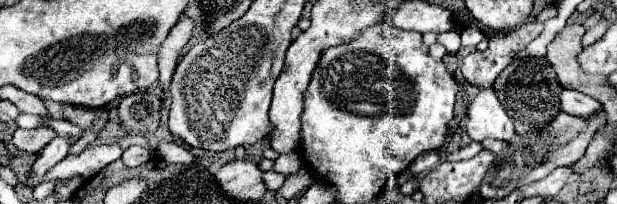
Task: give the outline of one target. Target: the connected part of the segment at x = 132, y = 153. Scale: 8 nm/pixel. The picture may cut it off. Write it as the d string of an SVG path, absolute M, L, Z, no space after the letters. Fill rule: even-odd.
M129 147L121 159L127 167L137 167L137 165L145 163L147 159L151 159L151 151L147 147Z

